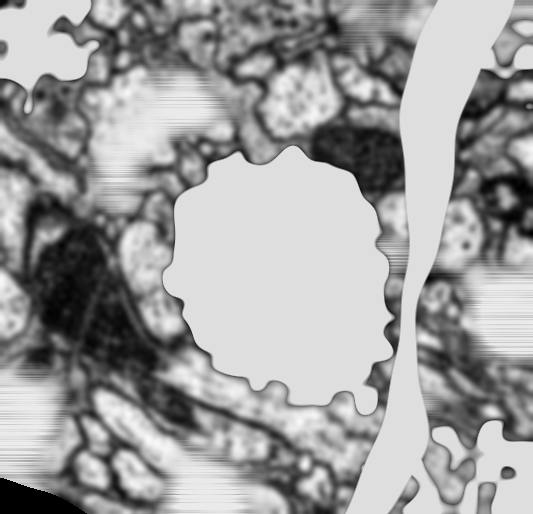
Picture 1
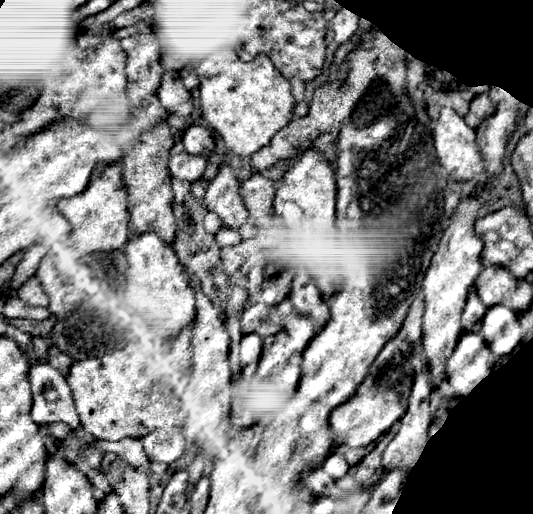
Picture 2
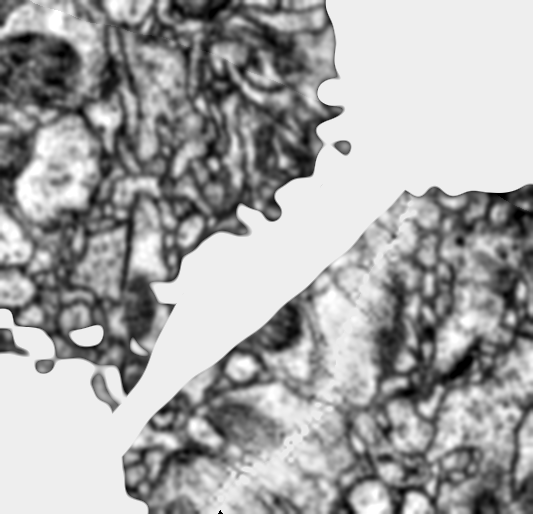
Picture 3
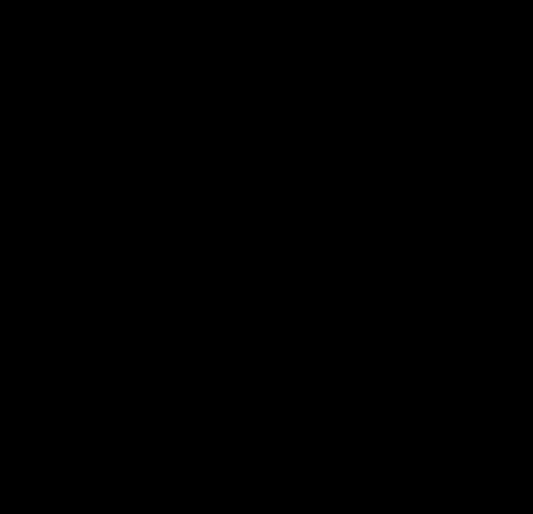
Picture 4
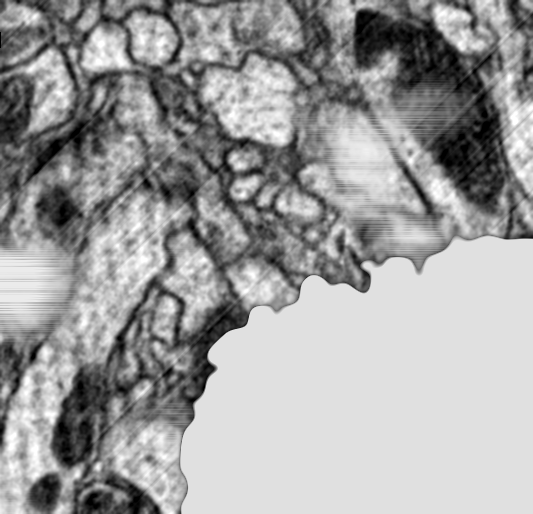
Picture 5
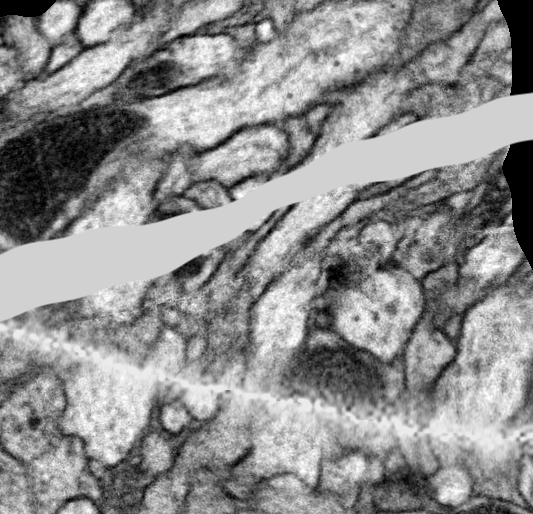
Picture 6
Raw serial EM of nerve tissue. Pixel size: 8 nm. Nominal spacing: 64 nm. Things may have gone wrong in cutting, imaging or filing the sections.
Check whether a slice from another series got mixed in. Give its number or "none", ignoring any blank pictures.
3

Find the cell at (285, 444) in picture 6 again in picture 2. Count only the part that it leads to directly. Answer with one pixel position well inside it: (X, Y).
(99, 215)

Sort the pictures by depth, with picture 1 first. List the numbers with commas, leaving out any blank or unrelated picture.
1, 6, 2, 5

